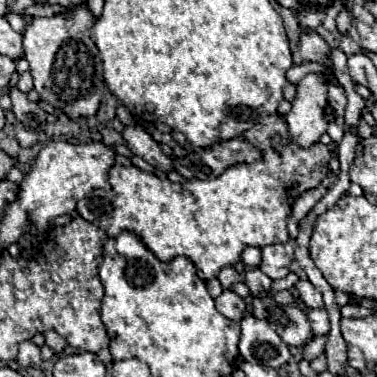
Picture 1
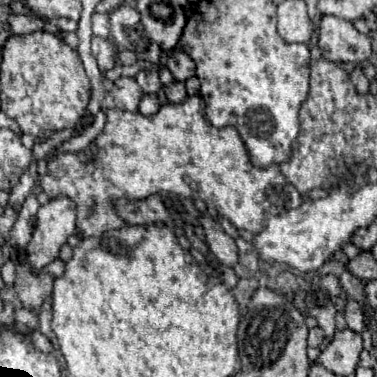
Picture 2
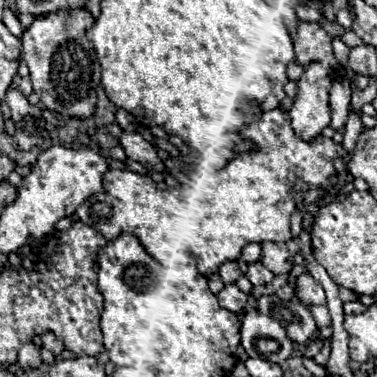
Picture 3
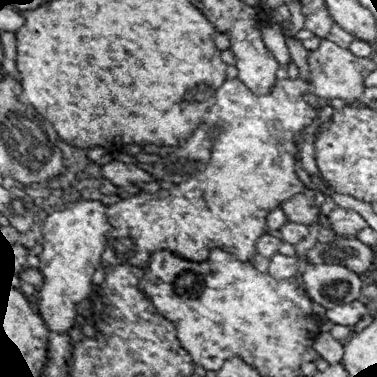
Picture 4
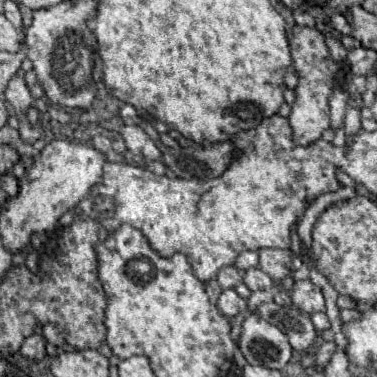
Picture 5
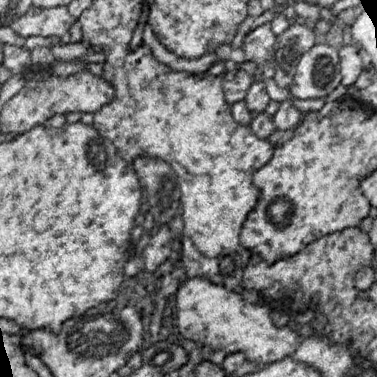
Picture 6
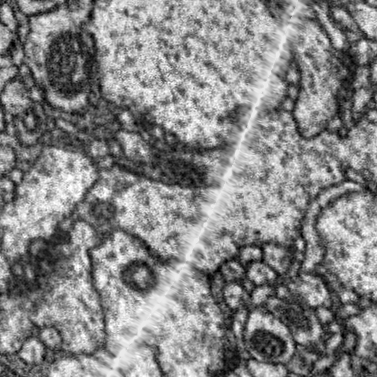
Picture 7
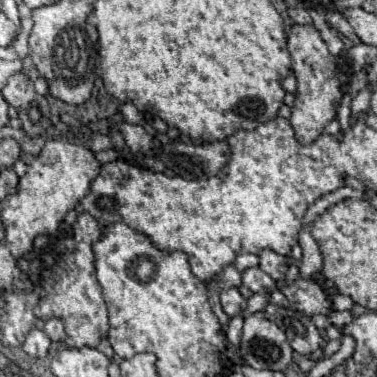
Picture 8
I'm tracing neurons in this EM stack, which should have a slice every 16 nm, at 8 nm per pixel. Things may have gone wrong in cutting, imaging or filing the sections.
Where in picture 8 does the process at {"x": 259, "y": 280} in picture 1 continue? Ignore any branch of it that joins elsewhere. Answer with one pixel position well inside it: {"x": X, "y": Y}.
{"x": 257, "y": 279}

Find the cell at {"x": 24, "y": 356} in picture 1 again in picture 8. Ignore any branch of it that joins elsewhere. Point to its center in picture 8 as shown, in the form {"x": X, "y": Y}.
{"x": 37, "y": 344}

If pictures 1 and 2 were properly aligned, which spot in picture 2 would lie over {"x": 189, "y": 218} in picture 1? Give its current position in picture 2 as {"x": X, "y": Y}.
{"x": 196, "y": 160}

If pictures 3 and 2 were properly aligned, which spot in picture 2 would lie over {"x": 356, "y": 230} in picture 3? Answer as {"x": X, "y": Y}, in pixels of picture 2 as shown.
{"x": 43, "y": 98}

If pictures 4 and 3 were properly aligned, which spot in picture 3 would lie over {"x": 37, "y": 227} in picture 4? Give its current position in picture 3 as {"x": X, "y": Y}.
{"x": 37, "y": 150}

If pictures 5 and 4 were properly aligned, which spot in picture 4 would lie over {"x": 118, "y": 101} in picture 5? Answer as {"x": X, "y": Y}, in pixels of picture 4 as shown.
{"x": 83, "y": 149}

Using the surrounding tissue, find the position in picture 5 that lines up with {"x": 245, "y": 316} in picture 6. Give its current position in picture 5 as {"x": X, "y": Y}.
{"x": 50, "y": 207}

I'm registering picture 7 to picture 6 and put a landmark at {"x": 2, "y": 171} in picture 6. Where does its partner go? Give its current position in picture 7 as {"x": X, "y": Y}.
{"x": 254, "y": 20}

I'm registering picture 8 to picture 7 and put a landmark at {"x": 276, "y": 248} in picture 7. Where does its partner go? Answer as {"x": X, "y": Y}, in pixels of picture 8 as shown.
{"x": 273, "y": 254}

